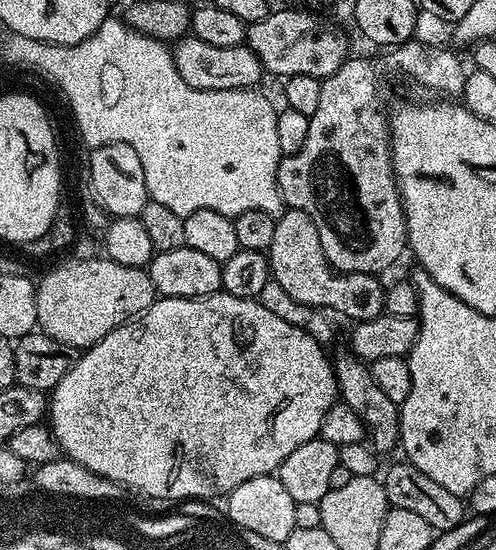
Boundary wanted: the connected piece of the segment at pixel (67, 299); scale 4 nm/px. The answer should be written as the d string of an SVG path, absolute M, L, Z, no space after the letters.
M107 258L100 260L76 260L73 264L64 264L53 272L45 274L36 284L36 323L39 331L50 338L58 338L58 342L66 342L66 346L77 350L87 350L97 344L110 330L122 326L146 311L157 299L158 293L152 284L147 271L134 266L118 266L118 262Z

